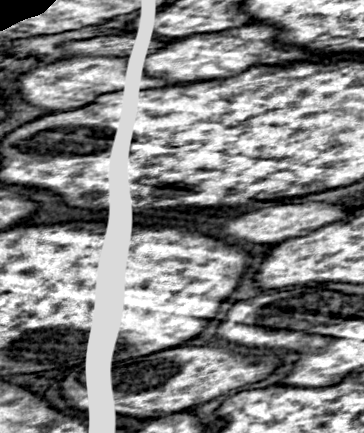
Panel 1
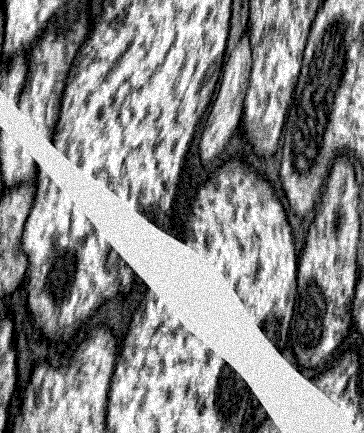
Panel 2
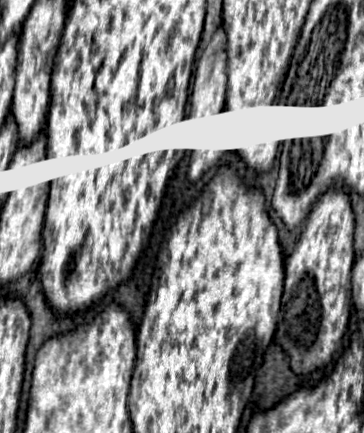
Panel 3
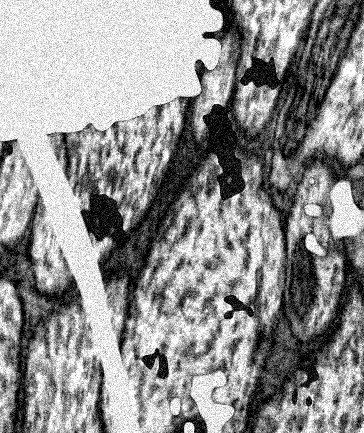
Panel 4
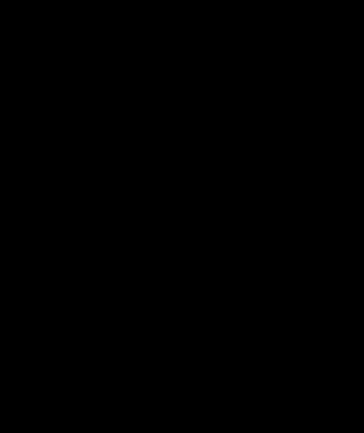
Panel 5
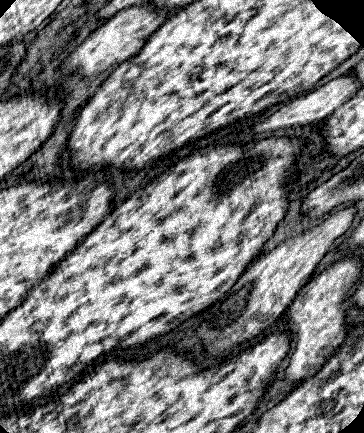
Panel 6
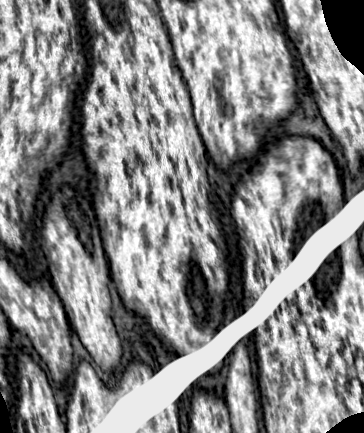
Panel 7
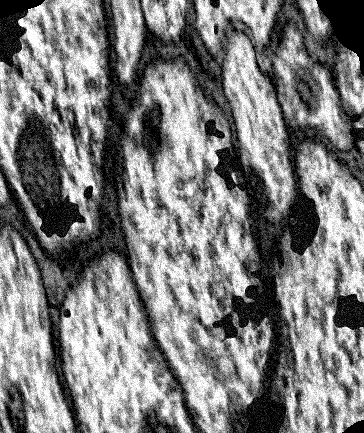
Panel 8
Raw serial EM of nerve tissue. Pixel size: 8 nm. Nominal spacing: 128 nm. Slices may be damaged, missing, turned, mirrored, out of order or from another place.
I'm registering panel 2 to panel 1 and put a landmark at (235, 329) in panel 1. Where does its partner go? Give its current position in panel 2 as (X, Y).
(308, 217)

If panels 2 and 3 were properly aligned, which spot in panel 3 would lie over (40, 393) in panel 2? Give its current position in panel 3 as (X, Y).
(58, 388)

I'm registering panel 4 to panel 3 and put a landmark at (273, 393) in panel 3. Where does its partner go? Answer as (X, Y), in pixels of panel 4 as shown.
(289, 383)

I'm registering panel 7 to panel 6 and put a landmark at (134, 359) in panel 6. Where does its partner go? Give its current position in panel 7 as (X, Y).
(63, 100)

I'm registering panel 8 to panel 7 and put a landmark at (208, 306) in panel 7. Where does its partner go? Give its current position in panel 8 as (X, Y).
(153, 125)

